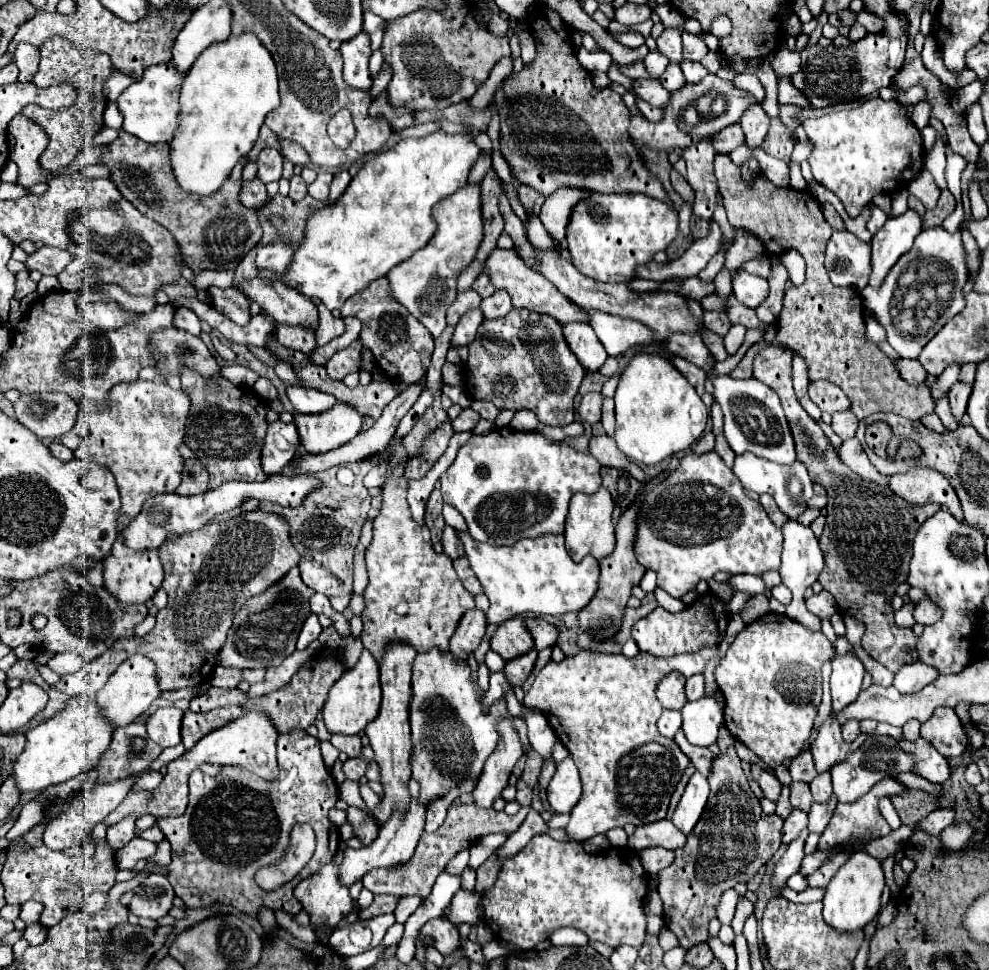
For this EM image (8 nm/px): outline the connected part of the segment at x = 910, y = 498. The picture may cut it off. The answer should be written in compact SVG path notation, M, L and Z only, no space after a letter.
M913 467L905 475L891 475L889 487L901 499L913 505L925 505L925 503L945 505L957 521L963 521L963 511L959 499L955 497L955 491L951 489L949 481L941 473L935 473L933 469Z

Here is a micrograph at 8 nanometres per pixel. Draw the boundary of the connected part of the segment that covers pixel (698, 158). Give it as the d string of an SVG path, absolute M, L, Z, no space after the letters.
M711 139L699 141L691 149L683 151L683 159L687 161L687 181L695 191L695 215L703 219L711 219L717 207L717 179L713 173L713 157Z

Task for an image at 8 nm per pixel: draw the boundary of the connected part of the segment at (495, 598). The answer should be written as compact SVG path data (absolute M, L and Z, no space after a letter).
M457 531L459 541L465 547L465 553L469 557L471 569L475 571L477 579L481 581L485 595L489 597L489 611L487 611L487 623L499 625L511 617L517 615L563 615L569 611L579 611L583 609L591 597L595 595L597 589L597 579L599 579L599 563L593 557L585 557L581 563L571 561L563 535L559 537L539 537L539 539L519 539L509 547L495 547L489 543L477 543L467 531Z

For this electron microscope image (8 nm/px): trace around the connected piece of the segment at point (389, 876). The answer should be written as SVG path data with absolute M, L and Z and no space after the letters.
M473 803L451 805L447 809L445 823L435 833L423 833L421 835L421 839L417 843L417 849L415 849L415 855L409 863L397 865L395 869L373 869L371 873L367 873L367 877L363 877L363 887L369 889L371 893L389 893L389 895L397 895L397 897L419 895L421 899L425 899L425 897L429 897L435 879L439 877L439 873L443 871L443 867L447 865L449 859L453 859L459 851L469 849L475 839L485 837L489 833L507 833L507 835L511 835L513 831L519 829L519 825L523 823L527 811L529 811L527 807L521 807L521 811L517 815L509 817L503 811L483 809L483 807L477 807Z

